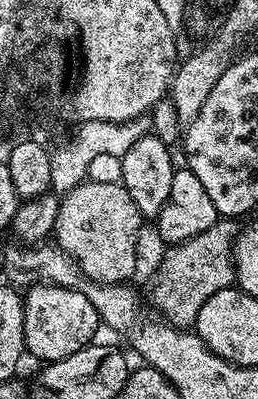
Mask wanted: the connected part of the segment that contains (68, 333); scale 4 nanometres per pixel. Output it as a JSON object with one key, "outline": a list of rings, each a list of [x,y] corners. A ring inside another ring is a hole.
{"outline":[[[33,284],[27,287],[24,294],[24,349],[29,355],[41,358],[41,363],[57,362],[66,356],[74,356],[83,346],[93,345],[96,329],[101,329],[102,323],[94,304],[86,300],[80,290],[71,290],[61,286],[41,286]]]}

